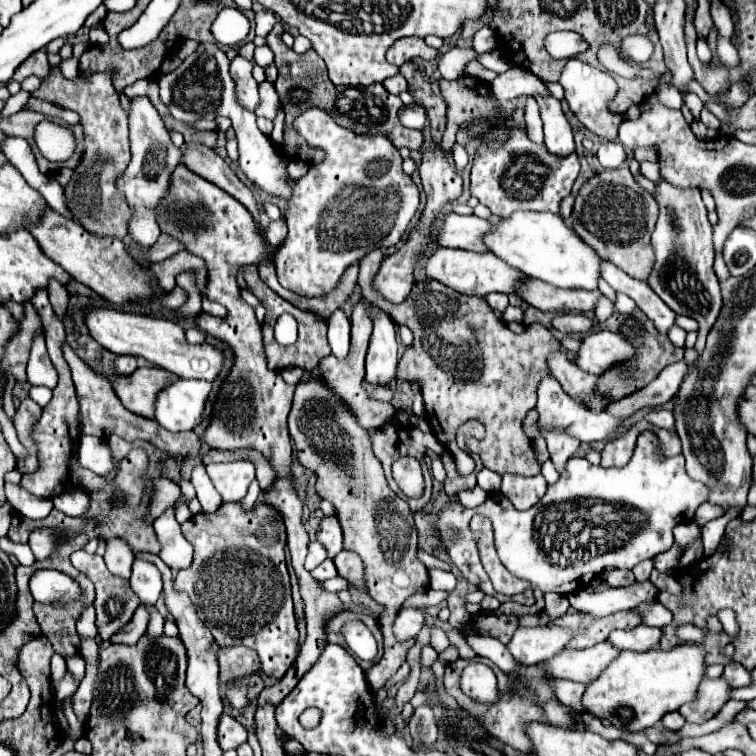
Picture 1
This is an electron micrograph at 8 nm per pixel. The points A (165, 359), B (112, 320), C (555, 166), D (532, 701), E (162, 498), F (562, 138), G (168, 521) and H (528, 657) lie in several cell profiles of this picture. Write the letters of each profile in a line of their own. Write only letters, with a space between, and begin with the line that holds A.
A B
C
D
E
F
G
H

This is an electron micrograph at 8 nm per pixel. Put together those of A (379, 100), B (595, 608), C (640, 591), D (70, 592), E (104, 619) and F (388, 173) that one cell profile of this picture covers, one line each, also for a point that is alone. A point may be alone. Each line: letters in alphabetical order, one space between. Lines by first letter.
A
B C
D
E
F

